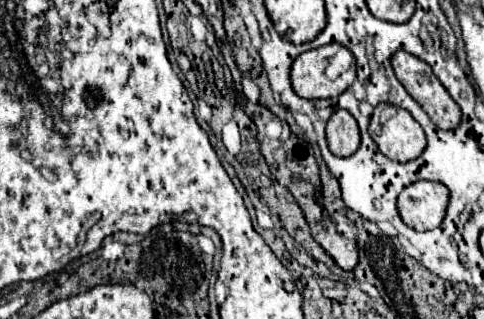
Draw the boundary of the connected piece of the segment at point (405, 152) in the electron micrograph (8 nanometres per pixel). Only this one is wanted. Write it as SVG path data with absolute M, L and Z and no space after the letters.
M379 103L373 111L369 121L369 135L385 157L399 163L417 159L427 145L425 133L411 117L411 113L385 103Z

